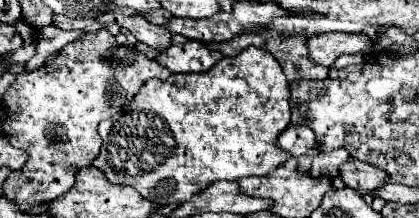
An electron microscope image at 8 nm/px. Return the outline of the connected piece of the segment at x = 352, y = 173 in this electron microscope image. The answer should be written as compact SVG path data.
M351 158L347 164L343 164L339 176L349 188L357 190L359 194L369 194L383 186L387 180L387 172L369 166L367 162L361 162L357 158Z

